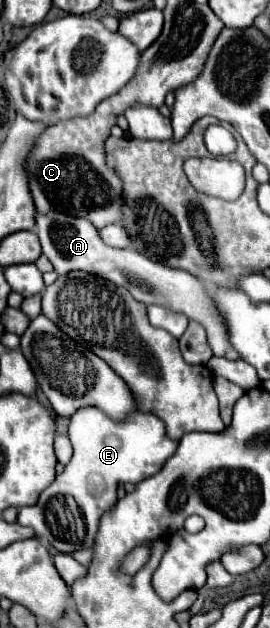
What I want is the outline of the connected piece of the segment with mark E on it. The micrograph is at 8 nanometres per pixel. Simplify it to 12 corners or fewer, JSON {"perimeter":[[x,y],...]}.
{"perimeter":[[71,416],[73,458],[21,508],[63,554],[93,548],[117,486],[157,474],[165,422]]}

